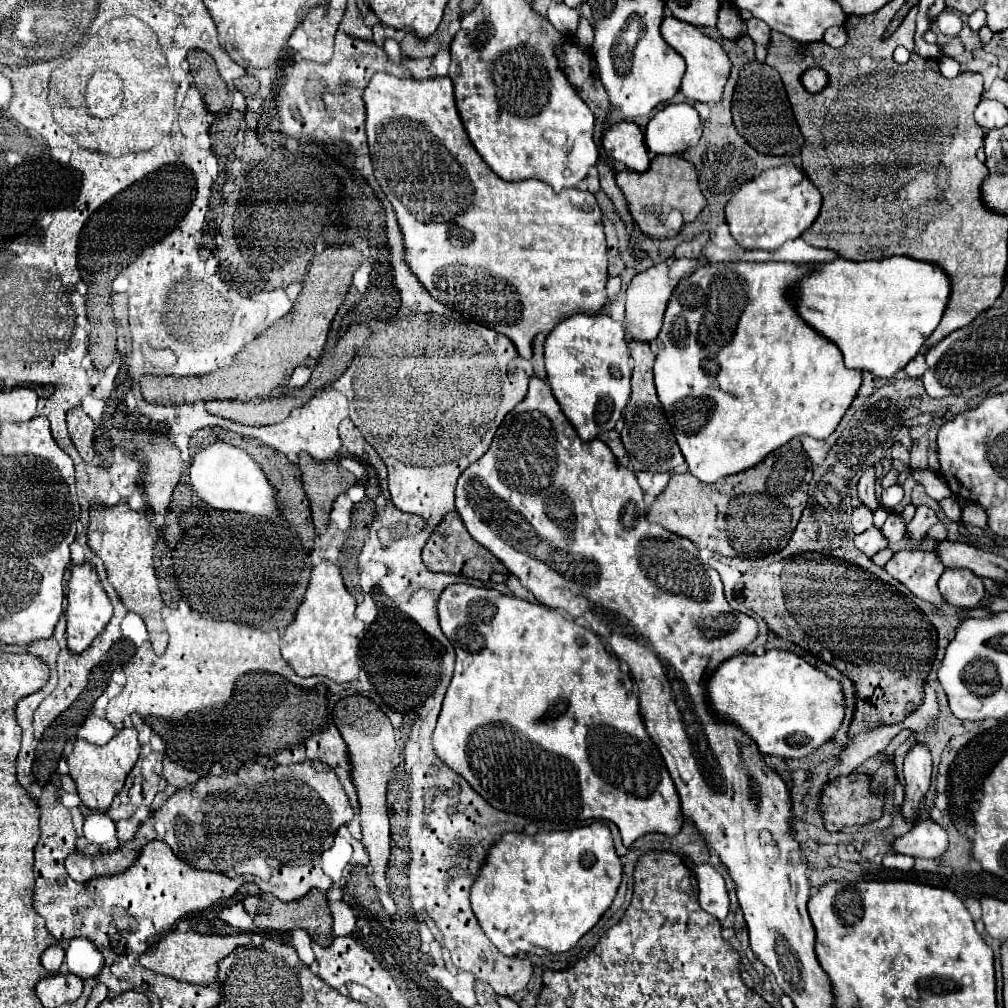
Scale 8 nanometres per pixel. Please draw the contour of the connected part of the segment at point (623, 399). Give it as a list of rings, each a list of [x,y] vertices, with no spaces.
[[[577,313],[561,321],[545,339],[547,379],[565,417],[583,441],[611,431],[619,421],[631,395],[631,367],[625,327],[609,315]]]

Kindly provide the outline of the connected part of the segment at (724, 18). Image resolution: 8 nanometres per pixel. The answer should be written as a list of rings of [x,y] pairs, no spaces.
[[[725,3],[719,11],[719,21],[717,21],[717,29],[725,39],[737,39],[741,35],[745,35],[747,27],[745,21],[739,15],[739,9],[735,5]]]

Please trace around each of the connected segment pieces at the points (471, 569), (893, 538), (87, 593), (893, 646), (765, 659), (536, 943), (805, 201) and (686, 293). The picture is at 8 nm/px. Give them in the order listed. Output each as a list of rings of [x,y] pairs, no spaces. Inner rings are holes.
[[[457,511],[447,513],[441,519],[441,523],[437,525],[437,529],[431,533],[431,537],[427,539],[427,543],[423,547],[423,563],[431,571],[465,575],[465,577],[473,577],[473,579],[479,579],[485,583],[505,583],[507,575],[509,575],[497,557],[489,555],[489,551],[485,551],[485,547],[481,547],[477,541],[473,541],[469,531],[461,523],[461,517],[457,515]]]
[[[891,511],[885,525],[883,525],[883,529],[881,529],[881,533],[889,541],[889,545],[895,545],[897,541],[901,541],[905,537],[905,523]]]
[[[83,563],[83,565],[73,565],[71,571],[71,579],[67,583],[69,591],[67,591],[67,649],[75,655],[83,653],[93,639],[105,629],[105,625],[109,623],[111,615],[113,615],[113,607],[109,603],[107,593],[103,591],[97,571],[93,569],[93,565]]]
[[[799,553],[799,555],[793,555],[793,557],[785,559],[785,561],[771,563],[765,569],[751,569],[751,571],[747,571],[743,575],[743,581],[745,581],[745,585],[743,585],[745,605],[767,623],[769,631],[773,631],[777,637],[781,637],[785,641],[791,641],[791,643],[799,645],[801,649],[809,651],[817,659],[821,659],[821,661],[837,667],[843,675],[847,675],[855,683],[855,713],[853,713],[853,721],[849,725],[849,737],[855,737],[855,735],[859,735],[863,731],[875,729],[879,725],[901,723],[901,721],[905,721],[907,715],[911,715],[921,705],[921,701],[925,697],[923,687],[925,687],[927,675],[931,671],[931,665],[935,661],[935,653],[937,653],[937,631],[929,623],[929,617],[923,613],[923,609],[915,601],[911,601],[907,597],[907,595],[911,595],[911,591],[903,583],[899,583],[891,575],[873,575],[873,571],[865,571],[865,567],[857,567],[855,563],[845,563],[841,559],[829,559],[829,555],[817,555],[817,553]],[[821,571],[845,571],[845,579],[833,579],[833,575],[821,575]]]
[[[771,649],[763,655],[735,655],[733,659],[725,661],[721,669],[713,671],[709,679],[705,679],[705,687],[713,715],[721,721],[737,725],[745,735],[749,735],[755,741],[757,749],[763,755],[793,759],[813,753],[817,747],[827,743],[831,735],[839,729],[845,713],[841,685],[835,679],[829,679],[823,671],[809,665],[799,655],[783,649]]]
[[[601,821],[579,829],[547,831],[537,835],[503,833],[489,847],[487,859],[471,885],[469,901],[483,933],[503,955],[565,953],[573,949],[577,941],[591,927],[595,927],[601,915],[611,907],[621,883],[621,875],[621,859],[615,853],[611,831]]]
[[[781,165],[777,169],[763,171],[759,177],[741,185],[741,189],[729,199],[725,215],[731,235],[743,249],[773,251],[785,241],[797,239],[809,225],[813,225],[819,209],[821,193],[807,175],[793,165]]]
[[[717,263],[711,267],[701,267],[687,279],[679,281],[675,287],[667,311],[665,311],[665,321],[663,329],[657,337],[657,357],[655,357],[655,387],[659,401],[663,405],[665,417],[669,425],[673,427],[675,439],[679,443],[679,449],[689,465],[689,471],[703,483],[715,483],[721,477],[735,475],[739,471],[745,471],[749,467],[755,467],[759,461],[763,461],[771,451],[777,447],[789,443],[793,437],[799,435],[809,435],[815,439],[825,439],[829,437],[835,427],[839,425],[841,417],[849,409],[851,401],[855,399],[859,387],[861,387],[861,371],[857,369],[847,369],[843,365],[843,355],[839,347],[825,337],[821,337],[815,329],[811,329],[795,311],[795,305],[789,303],[789,285],[795,285],[801,275],[807,273],[805,265],[797,263]]]

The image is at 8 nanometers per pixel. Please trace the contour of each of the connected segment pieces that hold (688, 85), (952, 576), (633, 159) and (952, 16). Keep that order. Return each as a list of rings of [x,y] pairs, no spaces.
[[[667,15],[661,23],[661,35],[663,39],[685,59],[685,75],[681,81],[681,91],[687,99],[691,101],[703,101],[703,103],[715,103],[723,95],[723,87],[727,83],[729,71],[731,71],[731,61],[723,47],[713,41],[711,37],[703,35],[697,27],[689,23],[681,23],[679,19],[673,19],[673,15]]]
[[[945,569],[939,579],[939,591],[947,605],[957,609],[975,609],[985,597],[985,587],[981,577],[973,575],[969,569]]]
[[[621,121],[609,127],[603,135],[603,147],[617,163],[623,163],[631,171],[641,173],[649,167],[649,153],[643,143],[643,133],[631,121]]]
[[[943,11],[943,13],[939,13],[935,19],[933,19],[933,23],[937,25],[937,29],[943,33],[943,35],[947,35],[947,37],[955,37],[959,31],[961,31],[961,19],[959,19],[959,15],[957,13],[951,13],[951,11]]]

